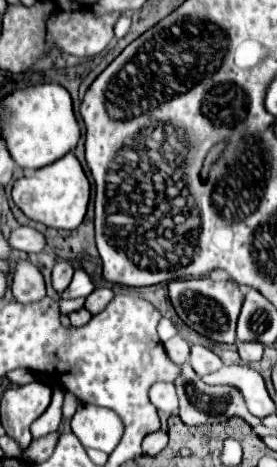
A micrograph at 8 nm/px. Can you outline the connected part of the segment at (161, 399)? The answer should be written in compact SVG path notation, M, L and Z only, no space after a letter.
M154 383L150 387L150 401L156 405L158 411L164 413L176 413L178 409L178 397L172 383Z

